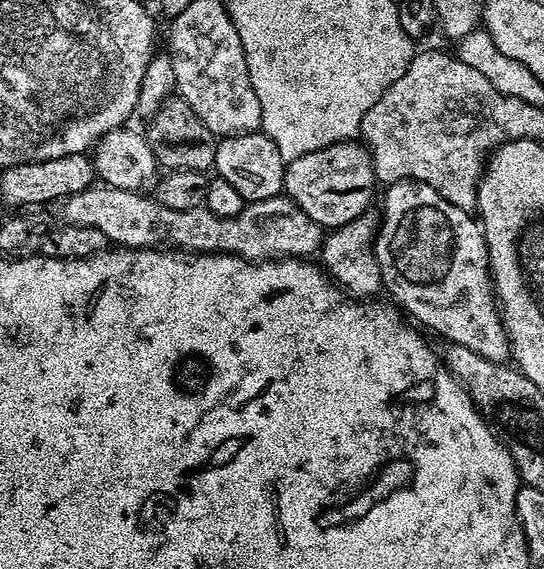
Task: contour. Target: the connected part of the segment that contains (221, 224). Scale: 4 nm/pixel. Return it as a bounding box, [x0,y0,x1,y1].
[62,184,325,262]

